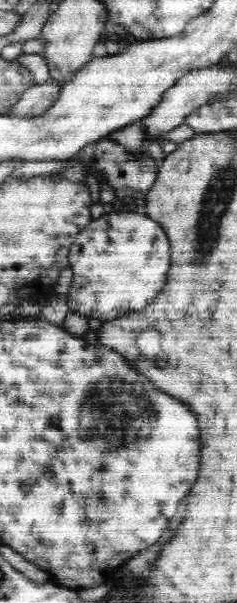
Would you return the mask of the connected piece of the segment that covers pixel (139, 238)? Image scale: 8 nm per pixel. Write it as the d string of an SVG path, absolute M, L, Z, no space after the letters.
M104 213L85 226L70 249L73 280L65 295L69 311L102 321L122 318L147 307L165 285L171 265L168 236L161 224L146 213Z

